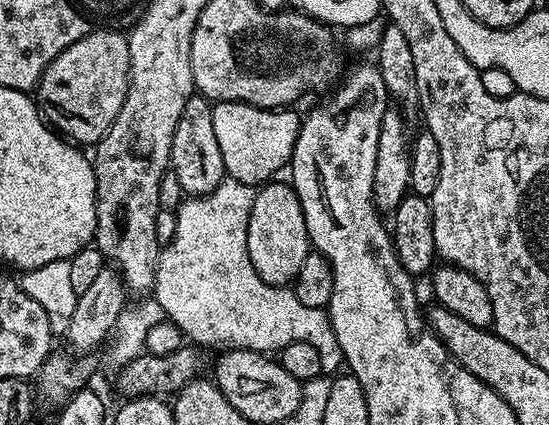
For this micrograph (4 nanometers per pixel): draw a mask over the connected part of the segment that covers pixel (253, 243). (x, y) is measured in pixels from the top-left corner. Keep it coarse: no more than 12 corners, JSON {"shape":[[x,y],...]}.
{"shape":[[292,183],[256,189],[247,250],[263,282],[296,281],[311,245]]}

